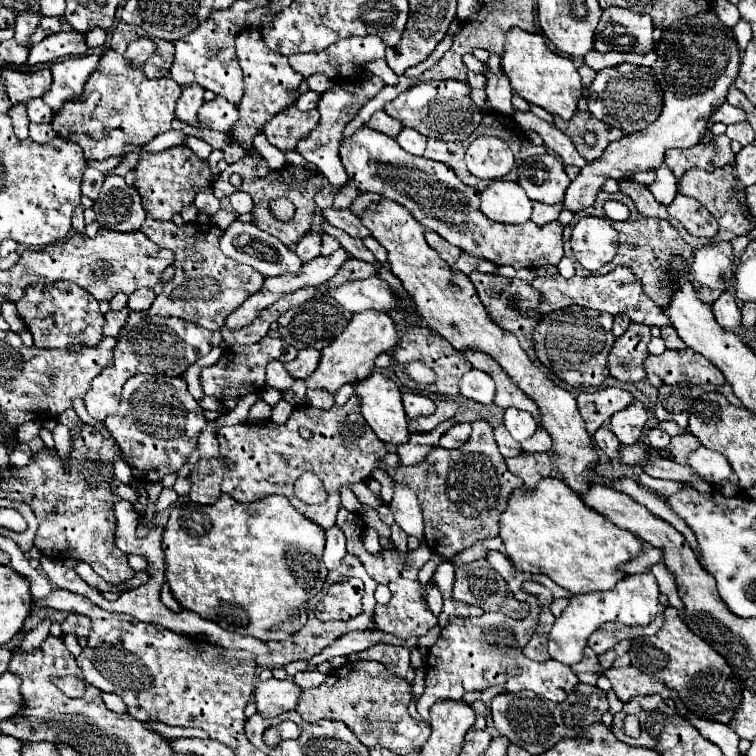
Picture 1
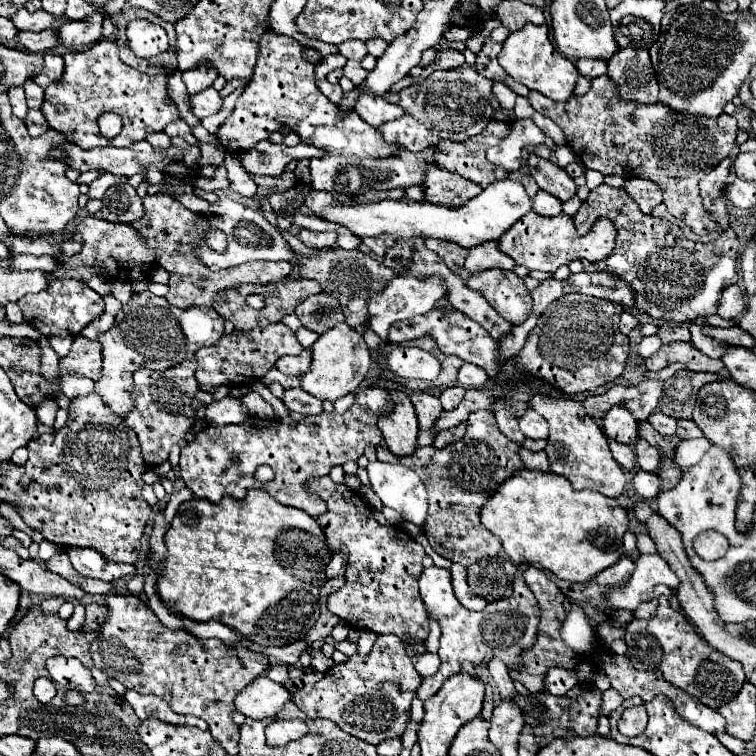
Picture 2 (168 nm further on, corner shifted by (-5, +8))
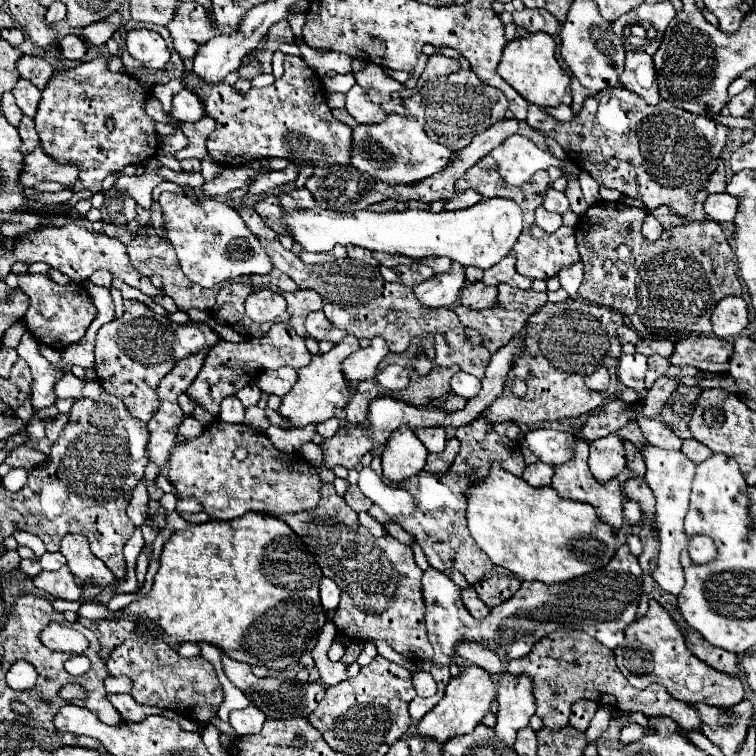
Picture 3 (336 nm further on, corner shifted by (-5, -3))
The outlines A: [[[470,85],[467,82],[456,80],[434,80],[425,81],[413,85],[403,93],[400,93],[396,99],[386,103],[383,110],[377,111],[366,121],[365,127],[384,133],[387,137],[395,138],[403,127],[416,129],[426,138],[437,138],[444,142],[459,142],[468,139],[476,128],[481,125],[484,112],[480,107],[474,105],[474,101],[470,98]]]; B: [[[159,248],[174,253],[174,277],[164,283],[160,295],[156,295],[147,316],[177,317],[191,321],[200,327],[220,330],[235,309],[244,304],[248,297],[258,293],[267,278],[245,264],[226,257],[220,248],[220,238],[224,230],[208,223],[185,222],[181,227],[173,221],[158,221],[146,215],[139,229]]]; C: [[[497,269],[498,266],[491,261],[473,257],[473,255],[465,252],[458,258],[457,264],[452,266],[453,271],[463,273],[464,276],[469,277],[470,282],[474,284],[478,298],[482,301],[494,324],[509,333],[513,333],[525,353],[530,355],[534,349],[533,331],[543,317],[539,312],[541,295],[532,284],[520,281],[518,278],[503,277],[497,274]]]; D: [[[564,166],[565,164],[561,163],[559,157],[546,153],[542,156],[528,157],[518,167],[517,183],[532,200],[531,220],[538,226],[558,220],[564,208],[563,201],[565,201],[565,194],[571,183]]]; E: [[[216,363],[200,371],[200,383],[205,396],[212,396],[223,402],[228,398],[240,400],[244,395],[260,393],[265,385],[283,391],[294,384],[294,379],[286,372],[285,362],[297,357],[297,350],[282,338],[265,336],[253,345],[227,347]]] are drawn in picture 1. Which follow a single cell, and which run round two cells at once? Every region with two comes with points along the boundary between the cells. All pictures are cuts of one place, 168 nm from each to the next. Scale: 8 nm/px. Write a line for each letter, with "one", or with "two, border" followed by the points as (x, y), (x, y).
A: two, border (383, 111), (396, 118), (403, 126)
B: one
C: two, border (496, 274), (475, 271), (466, 275)
D: two, border (532, 202), (539, 200), (548, 204), (562, 203)
E: two, border (283, 363), (273, 359), (266, 366), (264, 376), (266, 384)

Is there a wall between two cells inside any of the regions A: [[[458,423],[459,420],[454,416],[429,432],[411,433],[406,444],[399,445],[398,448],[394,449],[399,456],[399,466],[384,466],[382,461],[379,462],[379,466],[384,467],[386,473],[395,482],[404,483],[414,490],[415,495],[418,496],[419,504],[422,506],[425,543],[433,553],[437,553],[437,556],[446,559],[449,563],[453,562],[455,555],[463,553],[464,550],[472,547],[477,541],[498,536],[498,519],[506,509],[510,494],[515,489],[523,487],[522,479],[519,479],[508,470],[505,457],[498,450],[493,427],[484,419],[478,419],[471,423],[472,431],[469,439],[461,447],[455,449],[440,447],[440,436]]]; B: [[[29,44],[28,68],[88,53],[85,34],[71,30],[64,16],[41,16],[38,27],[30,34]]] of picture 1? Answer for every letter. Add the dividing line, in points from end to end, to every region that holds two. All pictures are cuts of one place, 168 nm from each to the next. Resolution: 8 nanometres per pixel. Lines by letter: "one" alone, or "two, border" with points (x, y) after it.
A: two, border (438, 446), (434, 446), (415, 464), (399, 466)
B: two, border (70, 30), (49, 34), (38, 42), (31, 44)

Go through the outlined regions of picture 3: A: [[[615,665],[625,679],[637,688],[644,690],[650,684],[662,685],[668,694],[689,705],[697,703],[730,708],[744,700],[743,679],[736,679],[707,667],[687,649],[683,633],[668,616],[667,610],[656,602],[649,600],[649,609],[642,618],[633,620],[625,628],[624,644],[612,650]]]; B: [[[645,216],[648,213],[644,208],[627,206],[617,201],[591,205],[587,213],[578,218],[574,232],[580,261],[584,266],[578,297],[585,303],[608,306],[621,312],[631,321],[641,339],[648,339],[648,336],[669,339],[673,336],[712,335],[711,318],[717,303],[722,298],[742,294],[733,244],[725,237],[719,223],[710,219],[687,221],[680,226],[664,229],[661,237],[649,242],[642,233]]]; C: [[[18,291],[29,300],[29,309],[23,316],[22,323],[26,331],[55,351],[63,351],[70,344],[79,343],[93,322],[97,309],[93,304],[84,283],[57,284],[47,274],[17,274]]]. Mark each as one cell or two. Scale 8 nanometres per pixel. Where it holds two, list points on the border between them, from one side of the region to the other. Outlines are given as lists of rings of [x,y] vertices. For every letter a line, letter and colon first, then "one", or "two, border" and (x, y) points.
A: one
B: one
C: one

